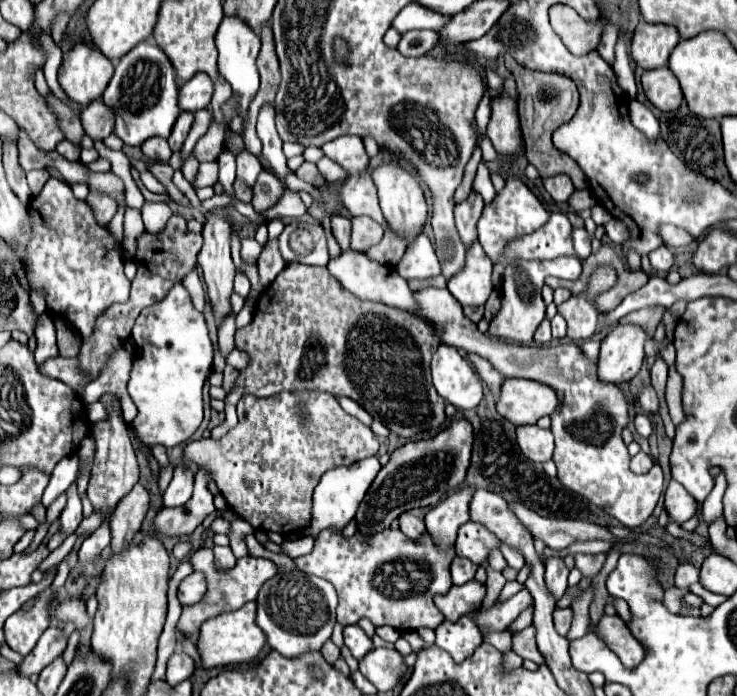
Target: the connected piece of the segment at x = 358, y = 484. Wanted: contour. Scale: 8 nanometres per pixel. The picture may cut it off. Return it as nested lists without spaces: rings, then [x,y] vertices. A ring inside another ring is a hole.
[[[375,456],[365,458],[355,462],[353,468],[333,468],[329,472],[325,472],[313,492],[313,506],[311,506],[311,522],[307,524],[307,528],[297,530],[297,536],[317,536],[321,530],[327,530],[331,526],[343,530],[355,516],[359,502],[363,500],[367,488],[371,486],[371,482],[375,480],[377,472],[381,470],[381,464]]]

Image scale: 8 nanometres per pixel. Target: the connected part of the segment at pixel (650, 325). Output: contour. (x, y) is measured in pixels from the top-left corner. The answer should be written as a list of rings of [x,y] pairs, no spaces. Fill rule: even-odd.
[[[641,308],[641,310],[635,310],[631,314],[627,314],[623,320],[619,320],[619,324],[637,324],[637,326],[643,326],[649,334],[655,334],[655,328],[657,324],[661,322],[663,314],[665,314],[667,308]]]

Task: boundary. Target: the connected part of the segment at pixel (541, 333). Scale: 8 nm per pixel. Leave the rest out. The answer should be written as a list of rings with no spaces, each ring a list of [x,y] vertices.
[[[547,318],[535,330],[533,340],[535,340],[535,344],[549,344],[551,342],[551,328],[549,328],[549,320]]]

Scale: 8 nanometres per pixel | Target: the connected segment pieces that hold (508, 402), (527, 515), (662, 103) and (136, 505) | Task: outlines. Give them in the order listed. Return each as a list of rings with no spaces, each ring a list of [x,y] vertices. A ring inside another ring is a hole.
[[[507,378],[497,396],[497,412],[515,426],[535,424],[541,416],[547,416],[557,406],[557,394],[545,384]]]
[[[509,504],[509,508],[533,538],[543,540],[545,546],[551,550],[563,550],[575,540],[589,540],[589,538],[613,540],[615,544],[619,542],[615,536],[611,536],[609,530],[585,520],[539,516],[537,512],[525,508],[523,504]]]
[[[663,66],[659,70],[643,72],[641,84],[643,84],[643,92],[645,92],[647,100],[663,112],[673,112],[683,102],[681,86],[667,66]]]
[[[137,482],[131,492],[115,506],[111,514],[111,534],[115,538],[111,540],[111,548],[123,550],[125,544],[115,544],[115,542],[127,542],[135,532],[139,532],[141,522],[149,510],[149,492]]]

